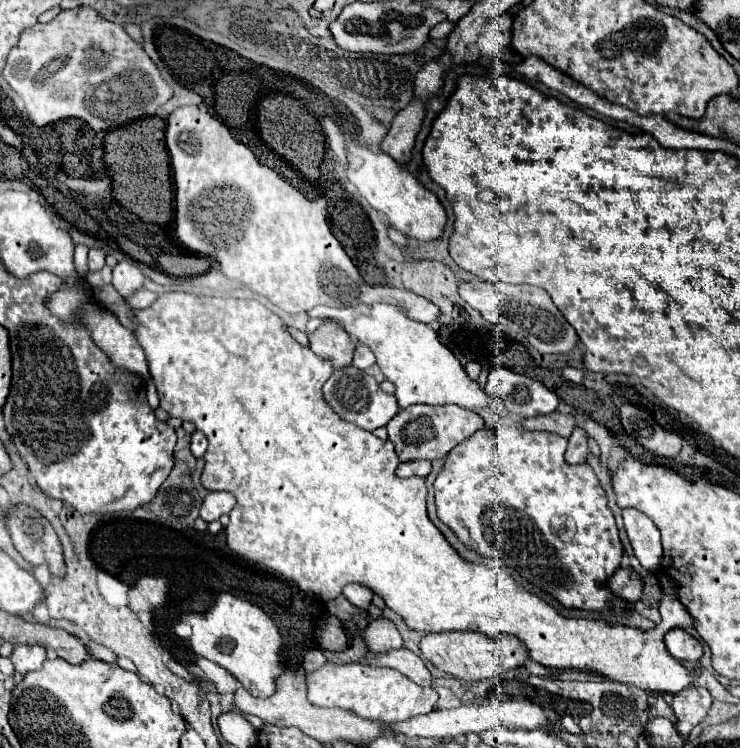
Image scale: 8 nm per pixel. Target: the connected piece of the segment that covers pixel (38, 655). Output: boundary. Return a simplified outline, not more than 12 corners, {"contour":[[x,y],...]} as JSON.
{"contour":[[14,647],[16,673],[38,671],[46,659],[44,647]]}

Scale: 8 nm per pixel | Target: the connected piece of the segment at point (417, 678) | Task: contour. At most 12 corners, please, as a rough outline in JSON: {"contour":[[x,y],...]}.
{"contour":[[408,649],[368,655],[368,665],[398,669],[420,687],[432,687],[426,665]]}

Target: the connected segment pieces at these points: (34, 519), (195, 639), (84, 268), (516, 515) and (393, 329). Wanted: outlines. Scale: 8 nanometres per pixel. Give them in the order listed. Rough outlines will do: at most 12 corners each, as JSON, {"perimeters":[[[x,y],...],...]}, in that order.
{"perimeters":[[[14,507],[8,529],[18,553],[64,577],[62,545],[36,509]],[[230,593],[190,613],[196,655],[254,697],[276,693],[282,637],[260,607]],[[76,245],[74,267],[88,275],[88,247]],[[478,431],[438,517],[564,607],[626,615],[624,555],[568,439]],[[386,303],[320,307],[372,349],[400,407],[484,409],[430,325]]]}

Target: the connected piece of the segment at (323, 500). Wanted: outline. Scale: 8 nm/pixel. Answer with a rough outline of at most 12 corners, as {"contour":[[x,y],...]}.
{"contour":[[262,303],[134,311],[226,543],[422,633],[676,695],[642,631],[462,559]]}

